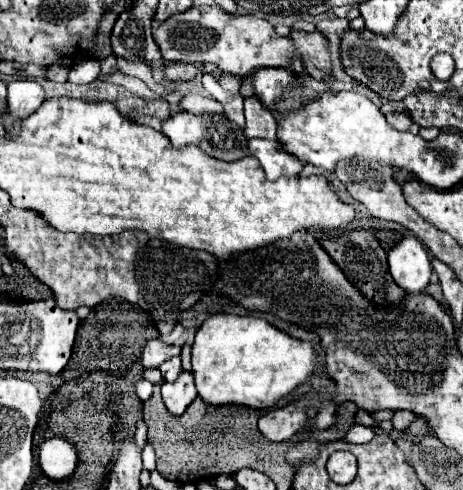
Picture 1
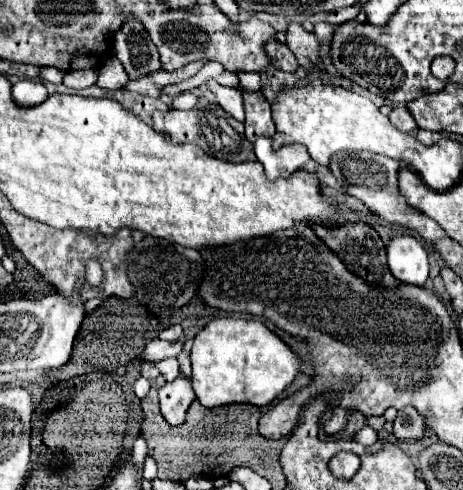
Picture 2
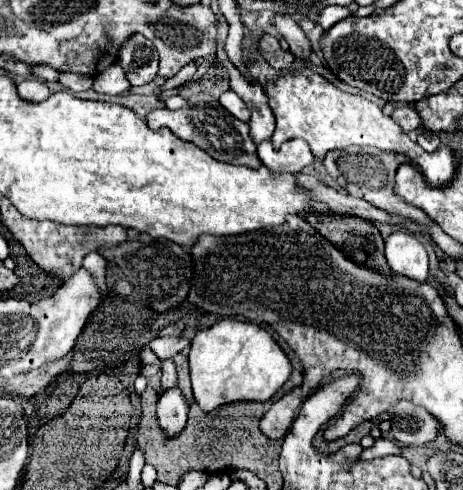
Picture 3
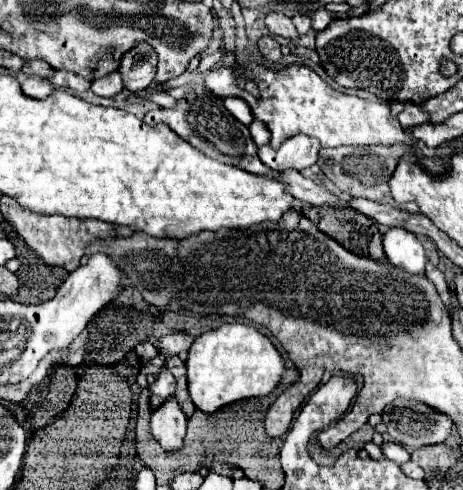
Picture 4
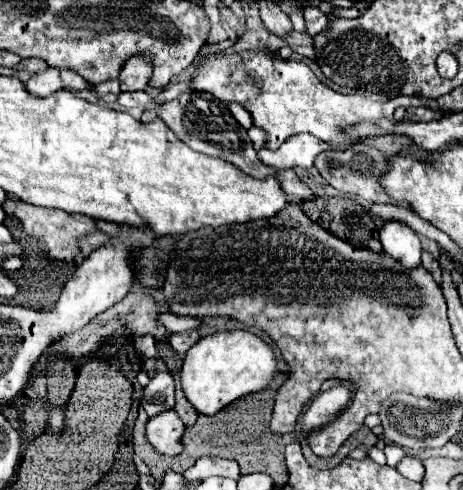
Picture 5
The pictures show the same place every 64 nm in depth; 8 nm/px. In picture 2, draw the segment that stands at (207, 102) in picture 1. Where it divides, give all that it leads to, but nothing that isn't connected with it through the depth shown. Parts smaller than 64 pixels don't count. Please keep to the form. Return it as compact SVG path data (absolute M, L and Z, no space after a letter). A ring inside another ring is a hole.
M182 92L182 94L178 94L176 96L176 100L172 102L172 108L176 108L176 110L194 110L194 108L198 108L198 96L196 94L192 94L192 92Z

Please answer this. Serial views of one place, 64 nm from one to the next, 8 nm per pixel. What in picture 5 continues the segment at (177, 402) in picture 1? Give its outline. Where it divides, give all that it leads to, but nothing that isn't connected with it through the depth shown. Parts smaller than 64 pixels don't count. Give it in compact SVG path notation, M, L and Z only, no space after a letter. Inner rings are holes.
M168 408L166 412L160 412L158 416L148 420L146 426L146 436L150 444L160 450L160 454L174 456L180 454L184 444L182 444L182 434L184 434L184 422L176 414L174 408Z

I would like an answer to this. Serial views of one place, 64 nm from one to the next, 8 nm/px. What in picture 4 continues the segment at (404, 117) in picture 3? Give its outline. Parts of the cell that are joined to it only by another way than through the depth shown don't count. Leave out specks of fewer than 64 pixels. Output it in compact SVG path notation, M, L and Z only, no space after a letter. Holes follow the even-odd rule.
M404 104L404 110L398 114L398 122L404 130L408 130L428 122L428 114L424 114L424 110L418 104Z

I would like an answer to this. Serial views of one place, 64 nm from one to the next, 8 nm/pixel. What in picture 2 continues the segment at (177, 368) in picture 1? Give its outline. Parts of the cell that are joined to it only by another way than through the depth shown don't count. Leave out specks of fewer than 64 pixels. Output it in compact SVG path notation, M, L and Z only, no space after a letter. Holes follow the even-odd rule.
M168 358L168 360L162 360L160 364L156 364L156 368L160 370L160 374L164 376L166 382L172 382L180 376L180 366L178 366L178 360L176 358Z

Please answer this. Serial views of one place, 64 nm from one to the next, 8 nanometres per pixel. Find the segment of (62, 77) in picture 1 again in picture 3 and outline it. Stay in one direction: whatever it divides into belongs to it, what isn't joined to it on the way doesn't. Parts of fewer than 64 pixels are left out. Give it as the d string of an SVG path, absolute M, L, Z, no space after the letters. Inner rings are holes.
M34 66L32 68L32 76L36 76L36 78L40 78L40 80L46 80L46 82L58 82L58 76L60 76L60 72L58 70L54 70L54 68L50 68L50 66Z

